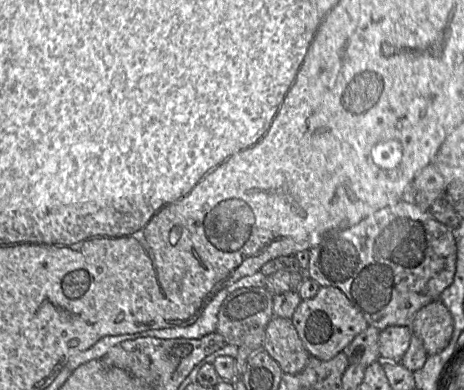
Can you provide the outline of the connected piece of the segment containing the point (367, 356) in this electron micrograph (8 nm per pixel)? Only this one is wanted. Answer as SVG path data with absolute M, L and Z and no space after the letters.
M368 326L352 340L344 349L349 364L362 365L366 368L379 360L379 333L377 328Z

